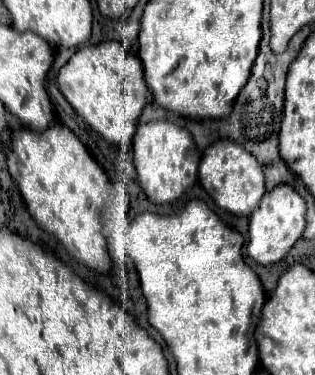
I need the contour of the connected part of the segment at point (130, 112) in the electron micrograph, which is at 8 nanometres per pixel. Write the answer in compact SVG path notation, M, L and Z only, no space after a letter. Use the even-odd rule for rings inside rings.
M112 40L102 42L98 46L88 46L82 48L80 54L74 54L66 66L60 68L58 72L58 88L66 96L66 100L72 104L72 108L108 142L116 142L122 148L132 146L132 136L138 124L138 116L146 104L146 82L144 82L144 72L142 72L142 62L140 58L131 51L124 48L122 42Z

